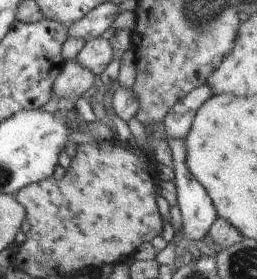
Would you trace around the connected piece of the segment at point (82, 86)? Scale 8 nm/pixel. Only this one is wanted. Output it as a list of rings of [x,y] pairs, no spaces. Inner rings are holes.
[[[74,58],[64,61],[61,67],[61,72],[53,81],[51,98],[72,98],[74,107],[76,99],[80,97],[90,83],[94,83],[94,75],[95,74],[86,66],[81,66]]]

